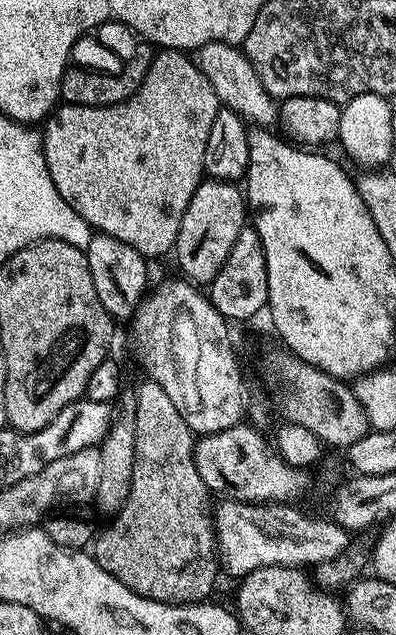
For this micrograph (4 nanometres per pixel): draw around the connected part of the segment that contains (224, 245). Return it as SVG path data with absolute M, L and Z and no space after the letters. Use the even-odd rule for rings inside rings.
M215 180L201 181L182 216L174 247L176 262L181 270L179 273L188 282L204 288L216 279L222 264L226 264L226 256L230 256L230 248L234 248L234 240L238 240L246 228L244 206L246 198L239 185Z

